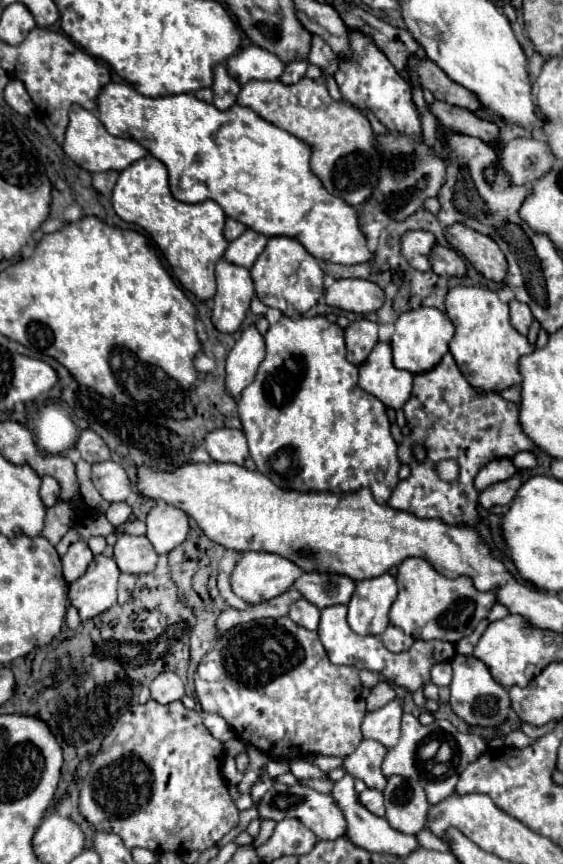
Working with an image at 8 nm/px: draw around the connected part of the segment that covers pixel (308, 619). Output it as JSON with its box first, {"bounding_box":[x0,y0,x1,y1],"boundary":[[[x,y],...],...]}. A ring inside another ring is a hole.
{"bounding_box":[288,598,320,630],"boundary":[[[300,598],[296,604],[292,604],[290,614],[288,614],[298,626],[304,626],[306,630],[318,630],[318,622],[320,622],[320,610],[312,604],[308,604],[308,600]]]}

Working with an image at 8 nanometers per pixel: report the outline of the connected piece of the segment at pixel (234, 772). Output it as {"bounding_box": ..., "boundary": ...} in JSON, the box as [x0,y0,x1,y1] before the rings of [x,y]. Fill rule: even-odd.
{"bounding_box":[222,758,244,786],"boundary":[[[226,758],[226,762],[222,764],[222,776],[224,776],[224,780],[226,780],[228,784],[232,784],[232,786],[236,786],[236,784],[244,778],[244,774],[238,772],[238,768],[236,768],[234,758]]]}

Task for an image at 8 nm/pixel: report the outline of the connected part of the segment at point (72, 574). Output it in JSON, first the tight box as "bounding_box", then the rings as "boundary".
{"bounding_box":[62,542,94,584],"boundary":[[[76,542],[76,544],[72,544],[72,546],[68,548],[68,552],[62,556],[64,580],[66,580],[68,584],[74,582],[74,580],[78,580],[78,578],[86,572],[86,568],[88,568],[88,564],[90,564],[92,558],[94,558],[94,554],[92,554],[92,550],[88,548],[86,542]]]}

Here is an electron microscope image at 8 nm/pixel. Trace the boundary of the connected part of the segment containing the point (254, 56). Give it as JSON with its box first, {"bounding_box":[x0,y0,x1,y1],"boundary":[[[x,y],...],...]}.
{"bounding_box":[226,46,284,84],"boundary":[[[260,46],[242,48],[236,56],[226,62],[228,74],[238,82],[246,84],[250,80],[278,80],[284,72],[284,64],[268,50]]]}

